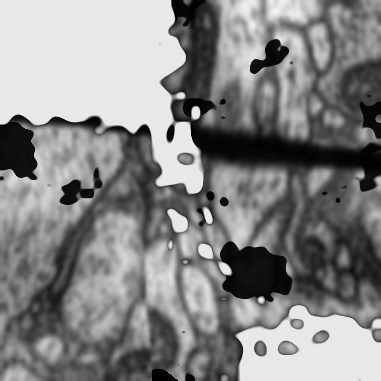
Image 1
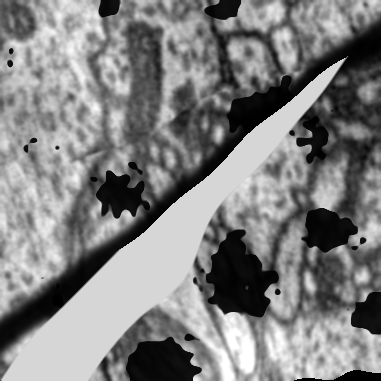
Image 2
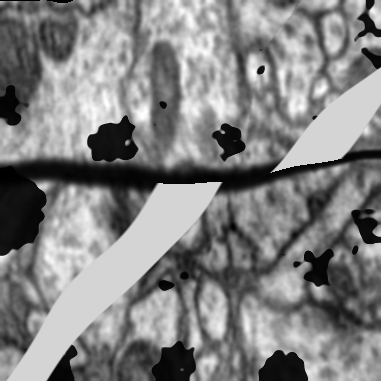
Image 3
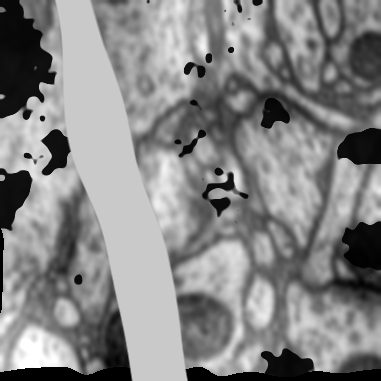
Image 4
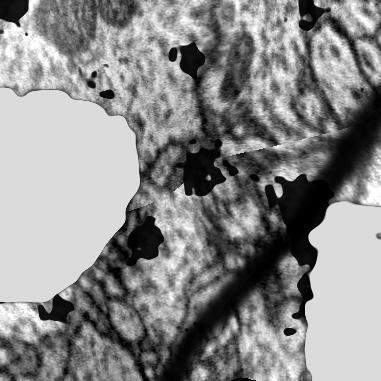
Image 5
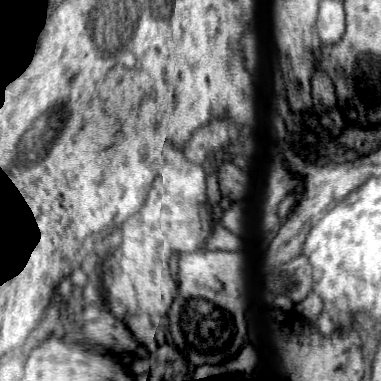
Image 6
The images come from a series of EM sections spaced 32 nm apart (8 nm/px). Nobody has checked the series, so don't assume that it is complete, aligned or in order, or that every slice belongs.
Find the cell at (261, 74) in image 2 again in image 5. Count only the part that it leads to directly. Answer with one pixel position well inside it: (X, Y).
(337, 73)

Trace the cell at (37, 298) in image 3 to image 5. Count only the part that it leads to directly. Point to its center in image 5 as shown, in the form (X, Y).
(114, 288)

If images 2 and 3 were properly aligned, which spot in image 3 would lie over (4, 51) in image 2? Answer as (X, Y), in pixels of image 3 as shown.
(43, 80)

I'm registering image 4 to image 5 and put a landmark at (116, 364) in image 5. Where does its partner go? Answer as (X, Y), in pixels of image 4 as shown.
(57, 352)

